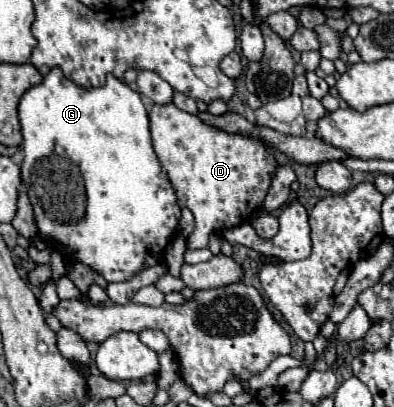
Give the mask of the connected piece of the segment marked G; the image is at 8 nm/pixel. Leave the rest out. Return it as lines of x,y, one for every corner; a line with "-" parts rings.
53,68
41,84
23,94
19,120
25,154
21,178
39,232
55,240
63,256
87,264
107,282
125,282
143,268
161,264
167,244
177,234
181,208
151,146
149,114
141,96
113,74
107,76
105,86
83,90
63,78
59,68

